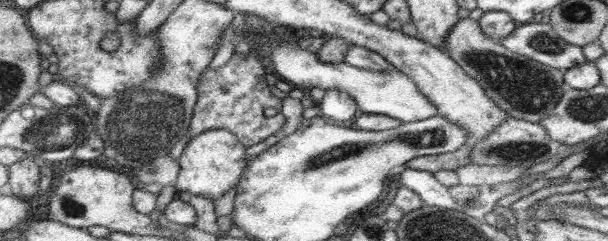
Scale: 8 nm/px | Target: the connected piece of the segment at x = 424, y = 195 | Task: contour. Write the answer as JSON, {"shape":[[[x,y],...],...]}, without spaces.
{"shape":[[[405,168],[403,172],[399,174],[399,183],[401,183],[404,188],[415,192],[416,196],[419,196],[420,200],[426,206],[437,206],[438,208],[461,212],[470,218],[481,221],[487,213],[491,213],[493,206],[499,199],[513,192],[516,193],[519,190],[517,189],[518,183],[525,178],[526,177],[522,177],[512,182],[492,186],[464,186],[457,184],[447,187],[440,184],[429,172]]]}

